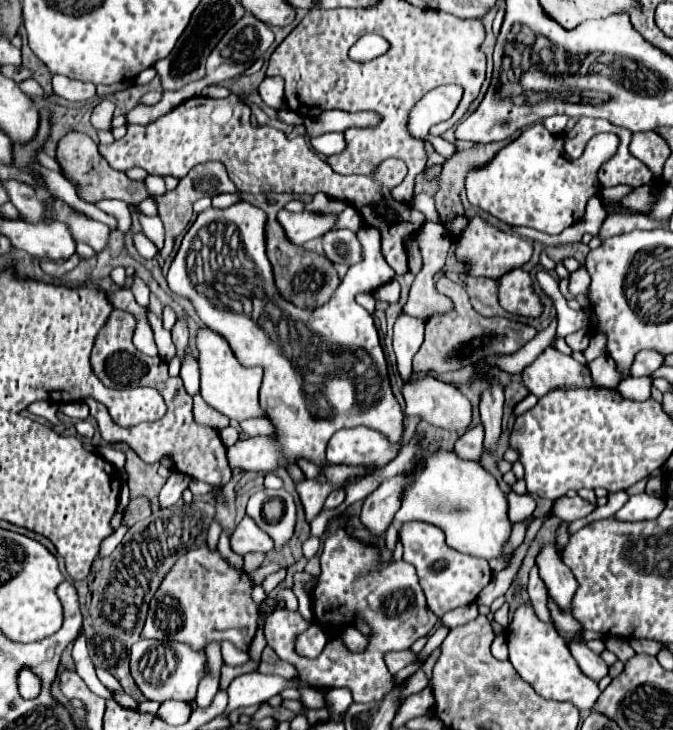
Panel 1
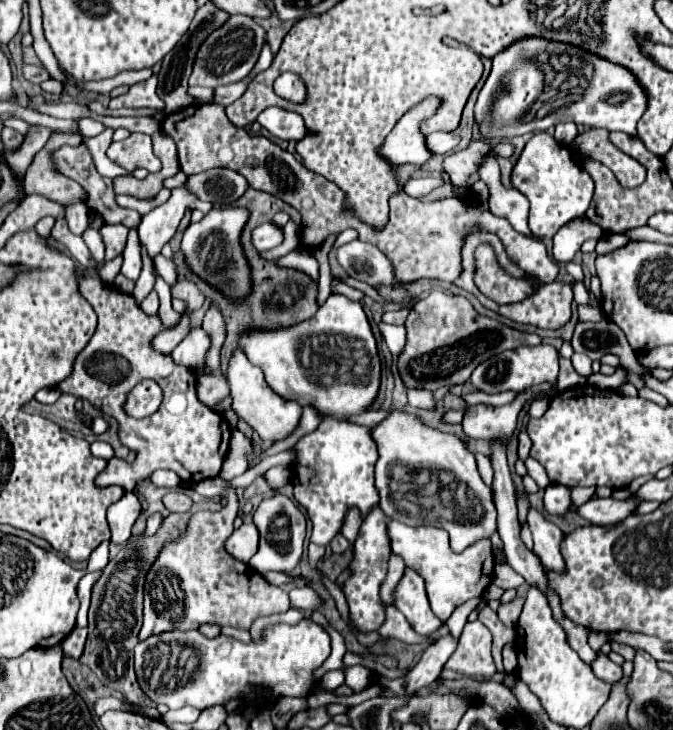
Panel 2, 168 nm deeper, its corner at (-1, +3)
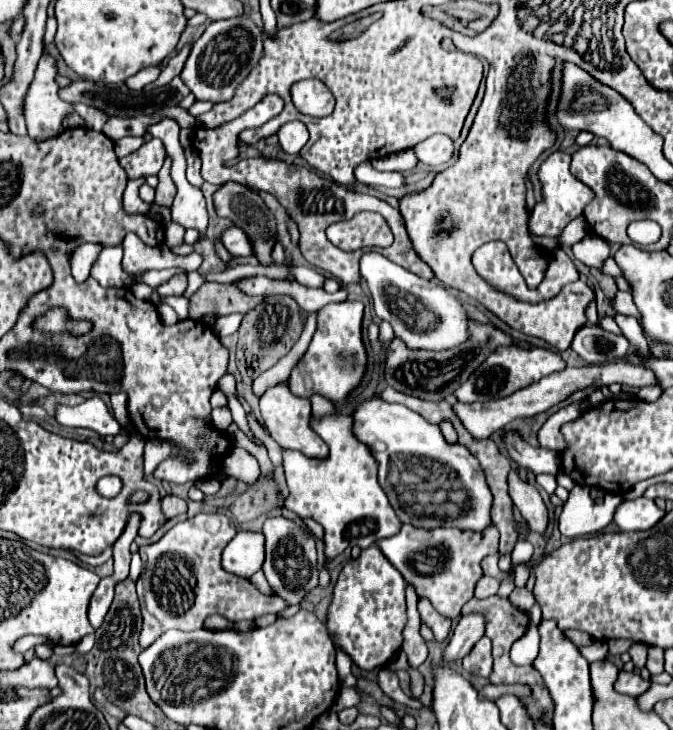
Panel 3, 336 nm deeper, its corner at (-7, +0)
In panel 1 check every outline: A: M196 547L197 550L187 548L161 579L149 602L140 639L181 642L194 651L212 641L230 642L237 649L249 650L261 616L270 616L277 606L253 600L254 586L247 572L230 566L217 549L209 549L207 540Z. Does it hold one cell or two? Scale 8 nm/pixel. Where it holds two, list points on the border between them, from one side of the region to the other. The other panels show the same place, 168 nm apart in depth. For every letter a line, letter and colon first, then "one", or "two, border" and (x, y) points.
A: one

